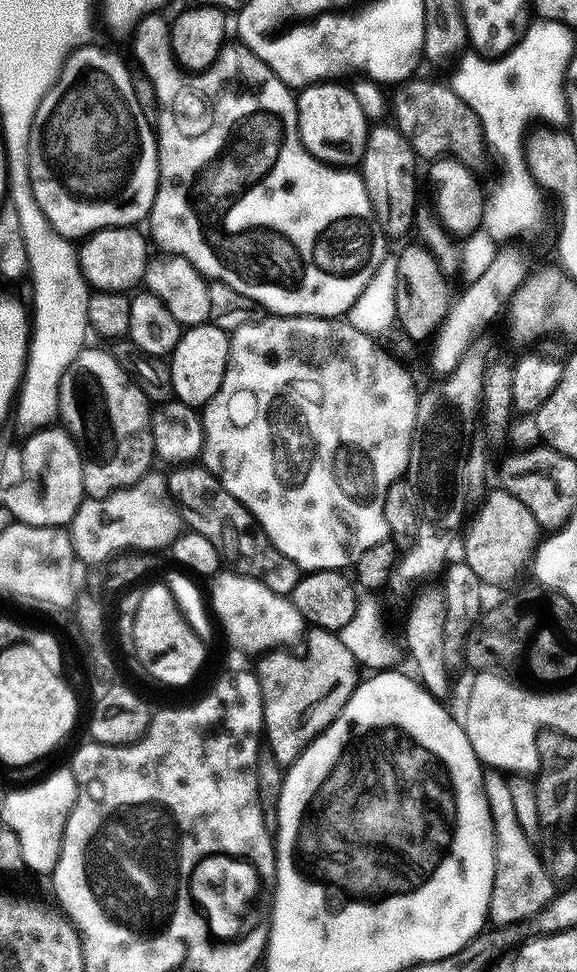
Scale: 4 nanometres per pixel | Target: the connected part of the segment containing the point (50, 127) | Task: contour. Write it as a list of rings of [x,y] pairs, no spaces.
[[[87,44],[83,48],[75,48],[68,55],[68,60],[62,66],[54,86],[50,86],[50,90],[43,96],[38,110],[35,111],[28,147],[28,165],[35,201],[42,206],[43,213],[46,214],[51,225],[68,239],[82,240],[96,231],[111,227],[131,227],[149,215],[160,182],[157,132],[153,121],[148,120],[147,114],[144,113],[144,106],[127,66],[114,53],[107,52],[104,48],[96,48],[94,44]]]

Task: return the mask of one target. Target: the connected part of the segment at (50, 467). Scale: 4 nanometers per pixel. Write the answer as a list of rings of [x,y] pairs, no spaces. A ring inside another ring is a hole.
[[[28,452],[28,460],[21,458],[18,479],[12,488],[3,493],[3,505],[13,521],[43,528],[64,528],[71,525],[78,506],[85,500],[83,464],[85,458],[76,460],[80,452]],[[28,468],[28,472],[24,470]]]

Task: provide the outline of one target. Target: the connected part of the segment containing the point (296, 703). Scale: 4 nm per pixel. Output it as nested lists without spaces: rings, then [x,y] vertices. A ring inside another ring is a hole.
[[[314,627],[304,656],[292,656],[284,650],[270,651],[255,665],[260,692],[263,694],[263,716],[268,708],[336,708],[340,713],[360,681],[360,666],[337,633]]]

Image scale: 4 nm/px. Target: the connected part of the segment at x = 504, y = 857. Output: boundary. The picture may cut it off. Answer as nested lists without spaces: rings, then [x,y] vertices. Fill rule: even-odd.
[[[487,769],[482,776],[483,792],[488,802],[493,821],[494,842],[496,850],[495,888],[532,888],[532,913],[535,915],[552,900],[556,886],[547,872],[539,851],[536,852],[528,836],[527,829],[520,824],[514,805],[512,784],[499,769]]]

